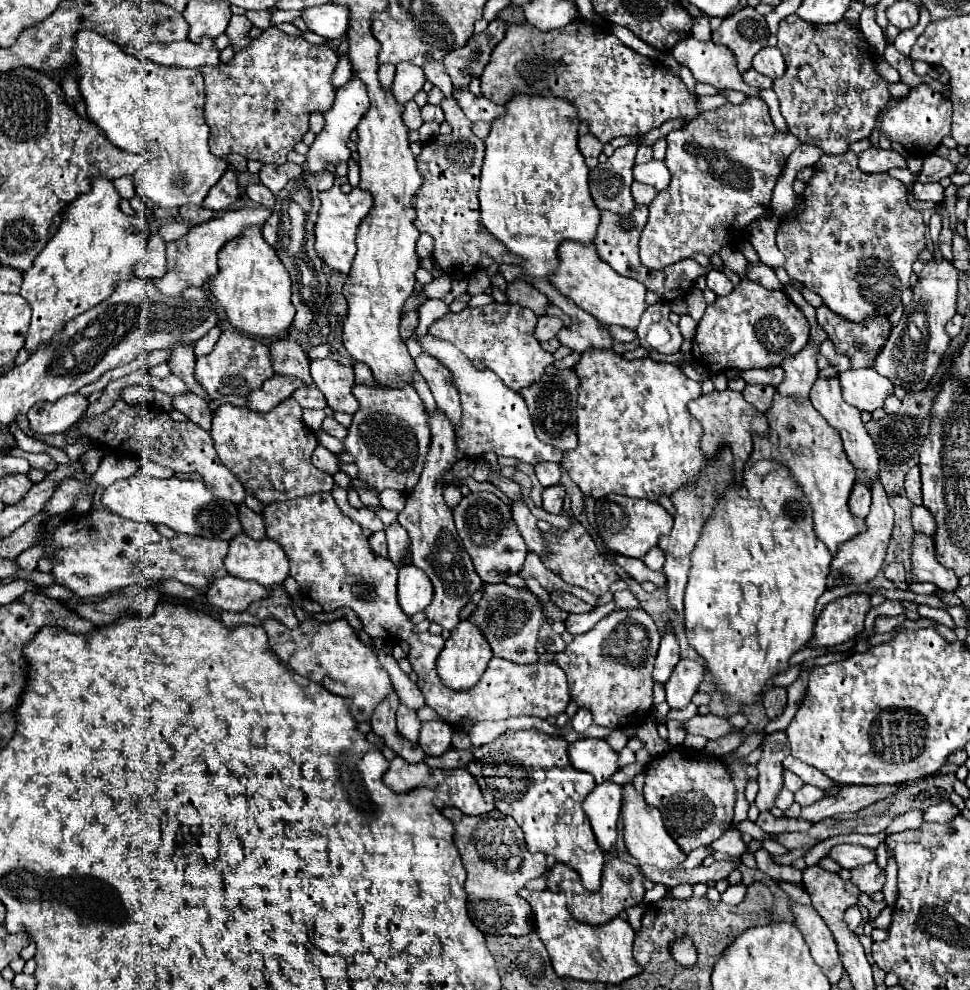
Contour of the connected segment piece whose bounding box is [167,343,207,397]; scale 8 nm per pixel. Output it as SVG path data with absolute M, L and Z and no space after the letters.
M177 343L173 345L173 355L169 359L169 369L173 375L181 377L185 387L199 395L199 397L205 397L205 389L195 381L193 377L193 371L195 371L195 357L193 357L193 343Z

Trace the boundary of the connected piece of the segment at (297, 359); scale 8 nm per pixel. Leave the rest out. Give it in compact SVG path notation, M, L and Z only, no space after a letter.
M277 339L269 345L269 351L271 351L271 367L275 369L275 373L295 375L297 379L305 381L307 387L313 385L309 375L309 359L297 341Z

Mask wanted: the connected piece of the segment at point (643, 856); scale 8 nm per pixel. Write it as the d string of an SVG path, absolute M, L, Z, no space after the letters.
M627 781L623 785L621 815L623 815L623 827L625 827L625 845L639 865L653 865L659 869L677 869L685 861L685 853L677 847L673 837L665 829L659 809L645 803L643 793L635 791L633 781Z

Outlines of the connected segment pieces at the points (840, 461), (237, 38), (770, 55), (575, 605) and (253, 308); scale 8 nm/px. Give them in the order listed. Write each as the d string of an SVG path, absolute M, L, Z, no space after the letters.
M777 391L765 415L769 419L769 433L753 435L751 461L769 459L779 461L781 465L791 469L793 477L799 481L811 501L815 535L831 549L831 553L835 553L841 543L865 531L865 521L853 519L847 505L851 489L855 485L855 471L853 465L845 459L837 429L829 427L829 423L817 413L809 399L797 401L791 397L783 397Z
M233 15L231 21L229 21L229 27L227 27L227 35L231 39L231 45L233 49L241 49L241 47L247 47L251 43L251 39L247 37L249 29L251 29L251 21L245 17L245 15Z
M763 47L753 59L753 69L759 71L761 75L769 75L771 79L781 77L785 71L785 61L781 51L777 51L777 47Z
M553 593L551 599L557 607L561 607L567 613L591 613L593 611L591 605L587 605L585 601L581 601L579 597L575 597L571 593Z
M247 227L219 251L219 273L209 279L209 289L227 313L229 323L249 335L273 337L283 333L295 317L291 279L275 249L263 239L259 227Z

